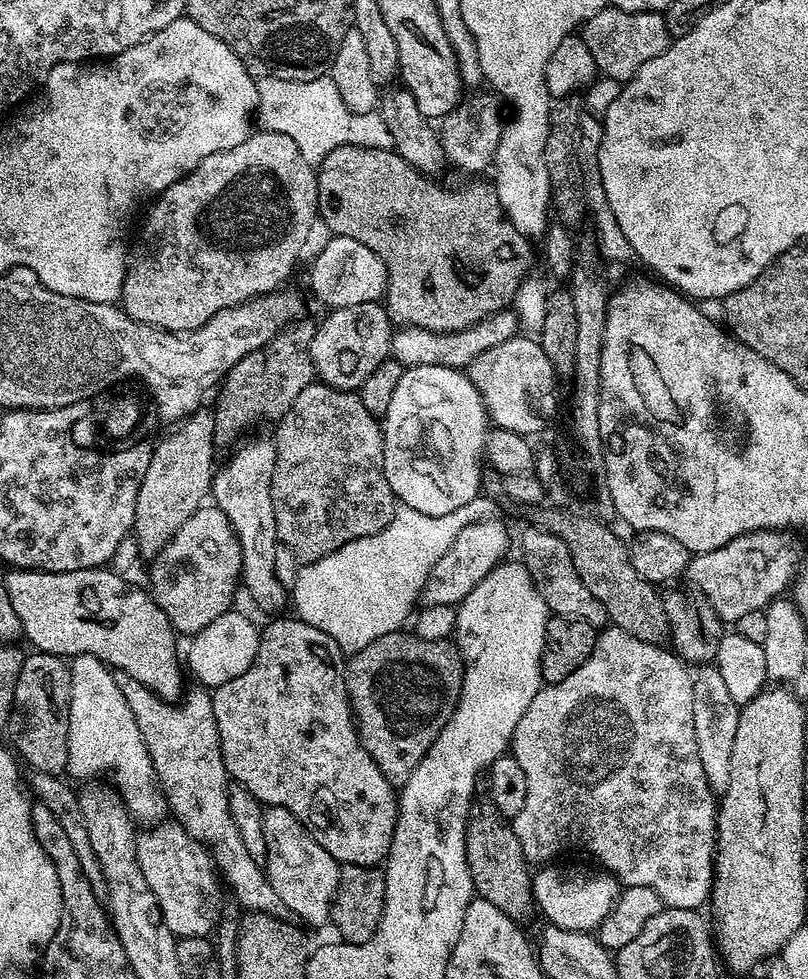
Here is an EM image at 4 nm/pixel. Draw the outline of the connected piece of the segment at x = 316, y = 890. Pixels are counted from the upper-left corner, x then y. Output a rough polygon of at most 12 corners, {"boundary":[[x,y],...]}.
{"boundary":[[264,808],[266,875],[297,921],[329,923],[341,864]]}

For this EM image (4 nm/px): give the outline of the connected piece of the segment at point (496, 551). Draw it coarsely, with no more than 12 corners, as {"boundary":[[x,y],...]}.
{"boundary":[[479,520],[434,562],[424,606],[458,606],[505,559],[508,528]]}

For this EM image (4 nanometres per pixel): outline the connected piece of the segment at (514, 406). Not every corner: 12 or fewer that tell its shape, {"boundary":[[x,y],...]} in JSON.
{"boundary":[[533,337],[484,351],[466,373],[495,427],[535,436],[558,377]]}

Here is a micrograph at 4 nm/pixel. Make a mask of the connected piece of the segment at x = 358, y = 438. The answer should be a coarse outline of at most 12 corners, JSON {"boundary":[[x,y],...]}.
{"boundary":[[314,382],[275,425],[276,539],[300,562],[381,532],[384,429]]}

